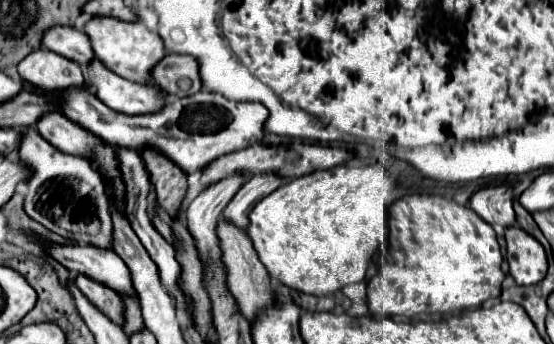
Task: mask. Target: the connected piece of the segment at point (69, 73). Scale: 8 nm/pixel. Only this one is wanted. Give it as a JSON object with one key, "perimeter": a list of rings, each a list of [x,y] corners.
{"perimeter":[[[43,48],[23,58],[17,72],[39,90],[65,90],[83,84],[83,70],[77,62]]]}

